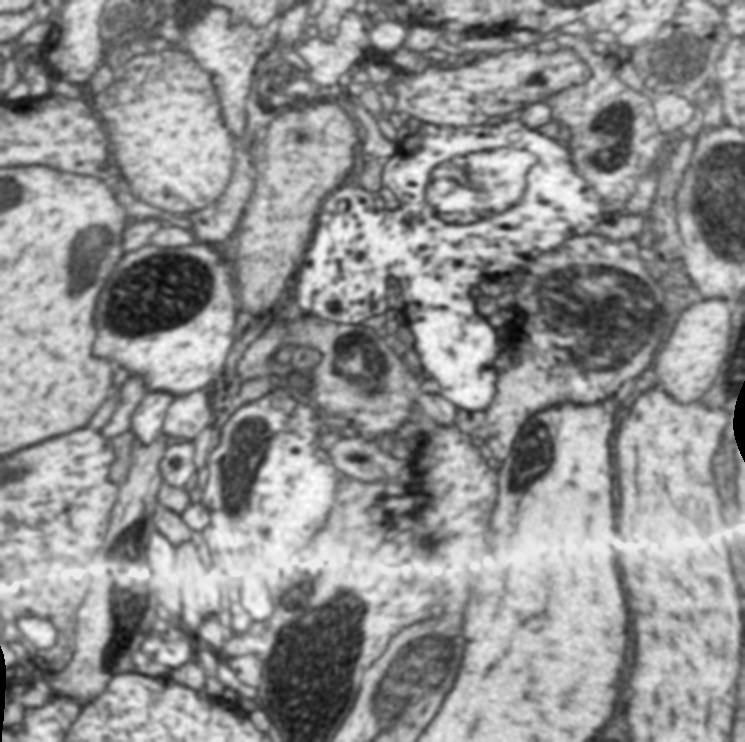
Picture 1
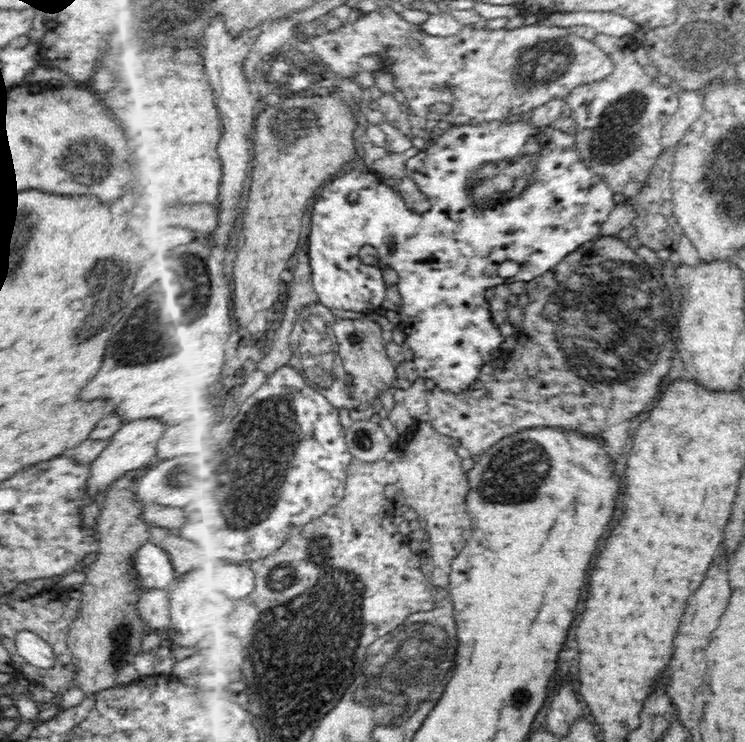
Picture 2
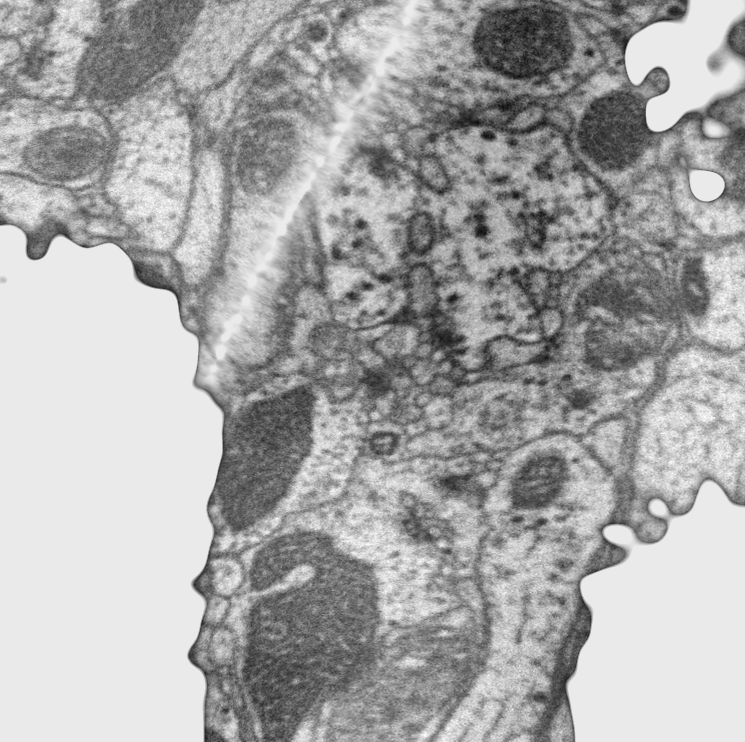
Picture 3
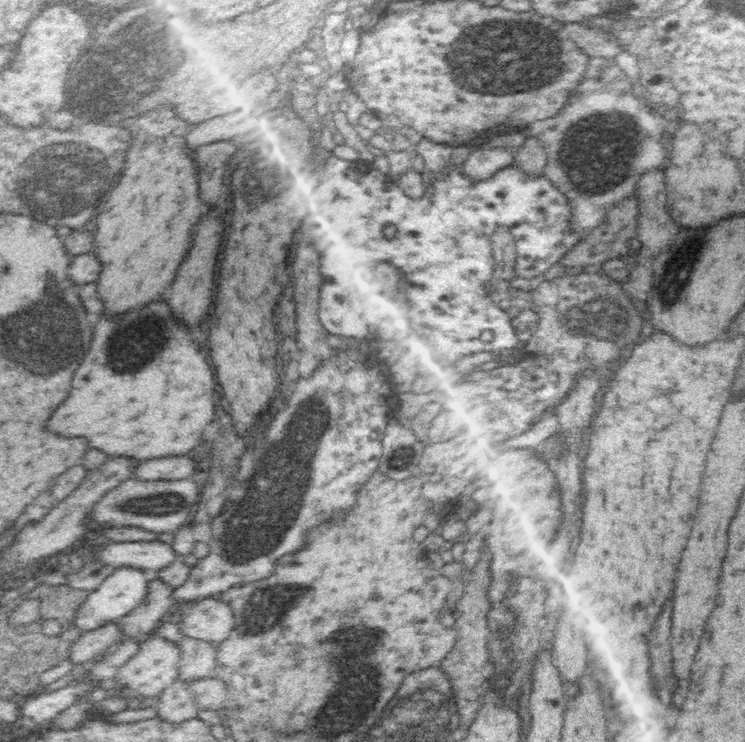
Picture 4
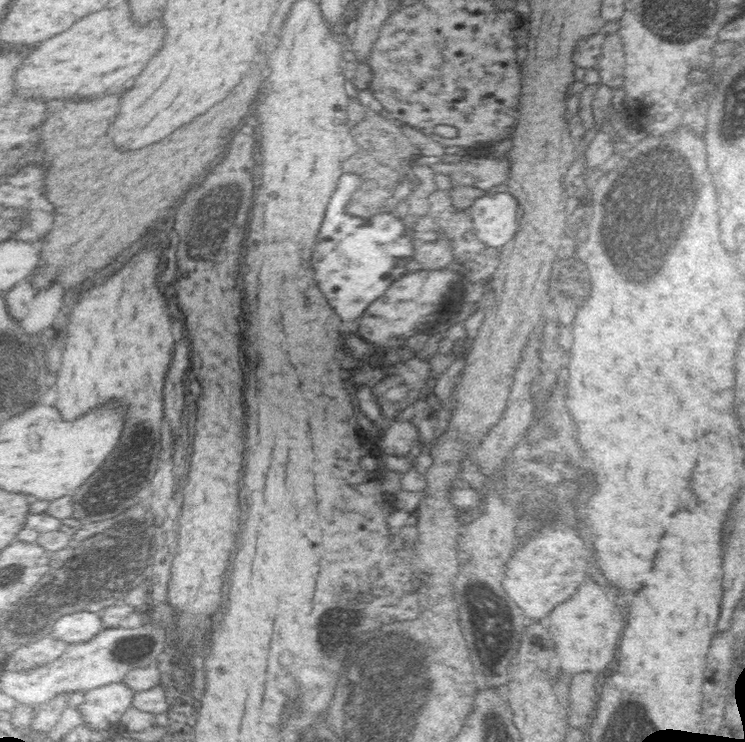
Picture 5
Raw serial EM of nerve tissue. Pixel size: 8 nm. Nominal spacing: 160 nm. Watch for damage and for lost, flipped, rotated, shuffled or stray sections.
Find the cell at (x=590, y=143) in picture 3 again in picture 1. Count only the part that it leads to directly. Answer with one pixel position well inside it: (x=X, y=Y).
(x=614, y=131)

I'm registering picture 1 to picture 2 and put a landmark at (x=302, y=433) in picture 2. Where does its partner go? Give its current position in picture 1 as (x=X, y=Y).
(x=280, y=442)

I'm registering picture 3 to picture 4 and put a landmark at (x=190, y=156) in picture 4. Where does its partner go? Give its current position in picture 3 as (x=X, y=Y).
(x=178, y=144)

